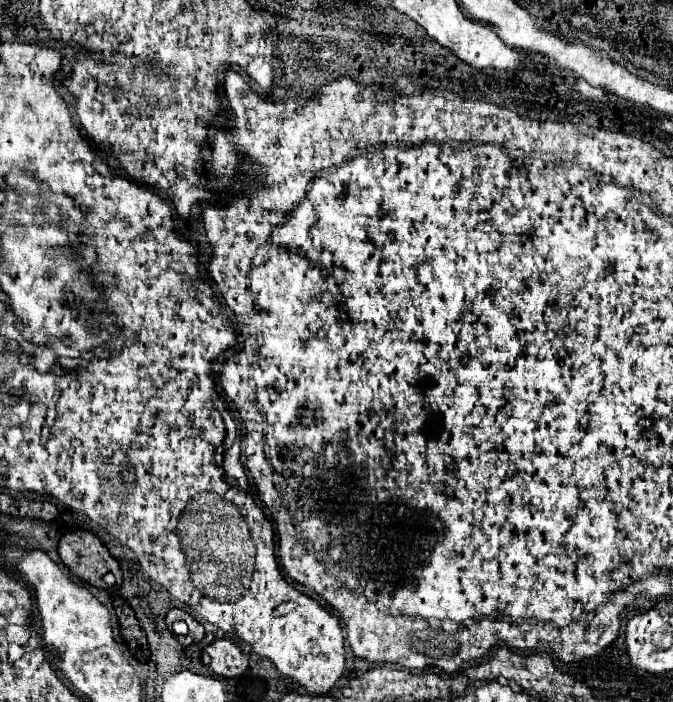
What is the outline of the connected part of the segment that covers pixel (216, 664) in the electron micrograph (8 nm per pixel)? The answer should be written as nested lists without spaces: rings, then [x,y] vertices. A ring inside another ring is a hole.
[[[214,640],[206,652],[212,656],[212,672],[224,678],[234,678],[246,672],[248,656],[230,640]]]

